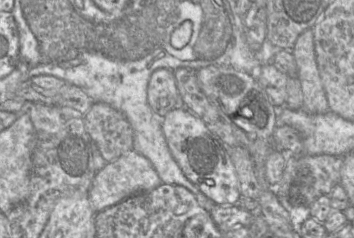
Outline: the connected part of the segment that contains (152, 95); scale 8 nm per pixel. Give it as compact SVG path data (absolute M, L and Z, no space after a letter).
M160 68L152 73L147 87L147 101L161 118L175 108L179 94L174 76L175 70Z

